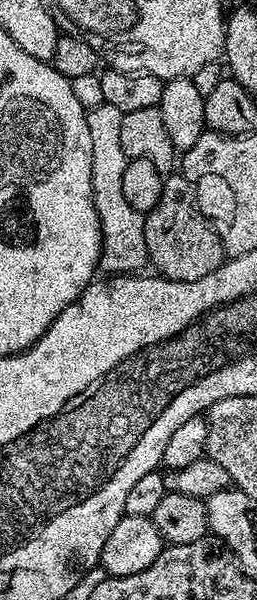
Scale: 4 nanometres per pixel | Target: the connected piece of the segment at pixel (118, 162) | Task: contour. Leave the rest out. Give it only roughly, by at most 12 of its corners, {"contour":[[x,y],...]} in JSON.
{"contour":[[86,110],[100,270],[149,263],[145,215],[123,197],[124,111]]}

